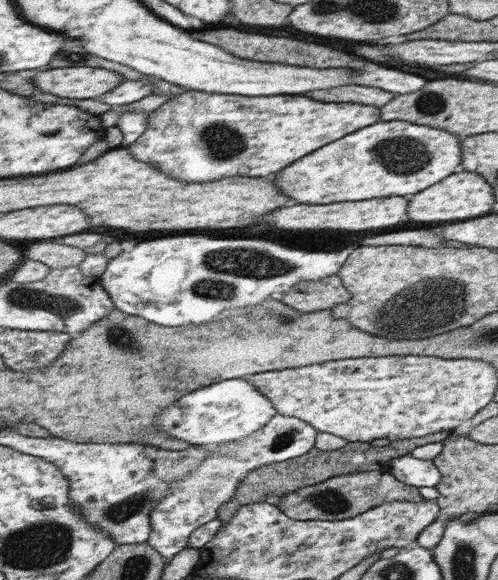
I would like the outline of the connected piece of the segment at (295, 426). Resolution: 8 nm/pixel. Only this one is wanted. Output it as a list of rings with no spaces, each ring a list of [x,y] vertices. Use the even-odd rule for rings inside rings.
[[[276,414],[264,427],[250,435],[218,444],[208,445],[208,458],[204,459],[192,474],[172,480],[172,494],[154,505],[151,514],[150,544],[170,563],[188,547],[192,532],[217,518],[219,508],[235,496],[236,488],[252,472],[290,459],[306,455],[315,449],[319,430],[305,420]]]

